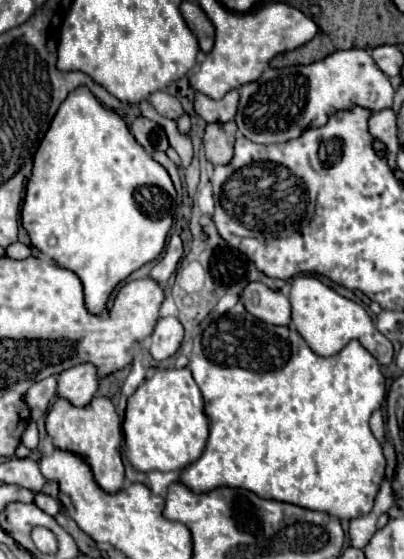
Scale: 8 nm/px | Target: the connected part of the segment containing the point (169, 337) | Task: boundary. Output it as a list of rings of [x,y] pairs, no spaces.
[[[164,317],[158,321],[154,333],[152,333],[152,345],[150,345],[150,355],[156,361],[172,357],[184,337],[182,323],[176,317]]]

